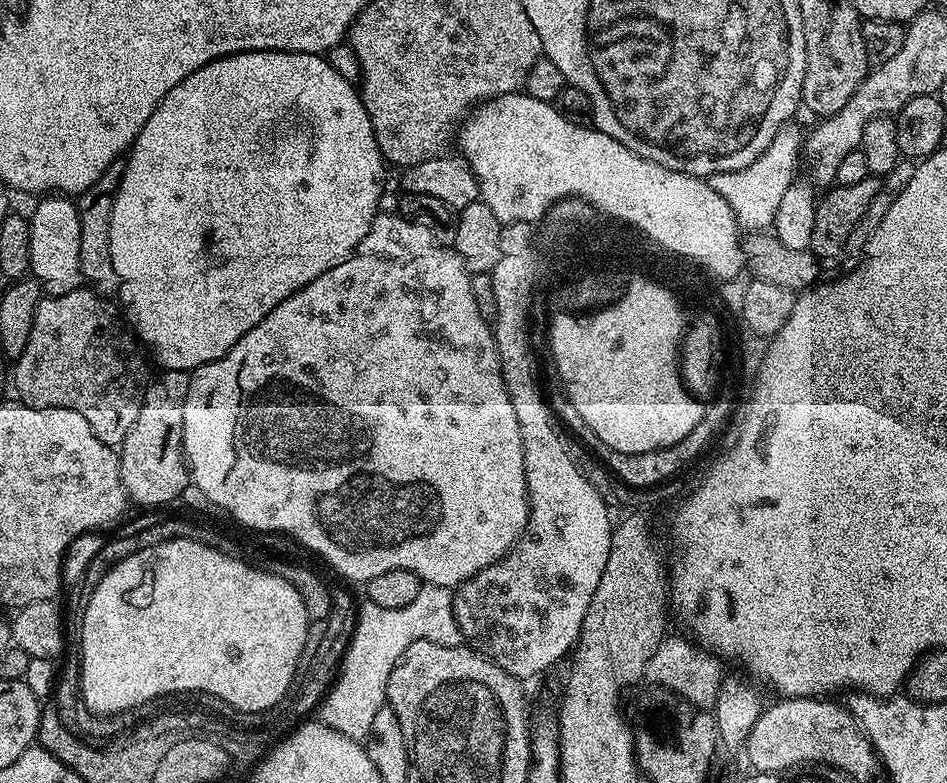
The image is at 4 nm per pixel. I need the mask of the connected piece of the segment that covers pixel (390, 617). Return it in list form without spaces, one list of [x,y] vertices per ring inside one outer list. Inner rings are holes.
[[[424,584],[410,606],[402,610],[386,610],[365,599],[356,613],[356,626],[339,671],[327,695],[318,707],[319,723],[346,734],[346,738],[363,741],[370,734],[370,725],[388,699],[388,679],[394,666],[414,642],[438,642],[438,646],[461,647],[460,627],[454,618],[453,589]]]

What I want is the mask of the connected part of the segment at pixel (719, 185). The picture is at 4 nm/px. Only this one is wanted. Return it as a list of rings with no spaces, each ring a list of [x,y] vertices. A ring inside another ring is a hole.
[[[796,122],[786,123],[778,130],[778,134],[774,134],[770,146],[766,146],[766,150],[762,150],[762,154],[750,162],[750,166],[707,177],[710,190],[726,200],[741,229],[749,228],[749,233],[760,234],[773,227],[778,206],[797,179],[796,160],[798,164],[805,139],[805,133],[800,133]]]

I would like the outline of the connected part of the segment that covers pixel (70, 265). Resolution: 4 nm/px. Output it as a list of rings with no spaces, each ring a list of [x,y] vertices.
[[[48,194],[36,204],[28,220],[30,226],[30,276],[40,283],[41,293],[50,296],[70,294],[81,287],[80,219],[75,203],[64,194]]]

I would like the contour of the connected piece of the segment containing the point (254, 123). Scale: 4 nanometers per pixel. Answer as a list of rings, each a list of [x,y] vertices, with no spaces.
[[[239,52],[233,56],[220,56],[217,60],[211,60],[206,66],[194,70],[194,74],[190,74],[190,78],[182,78],[182,82],[178,82],[178,86],[174,86],[174,90],[170,90],[170,94],[166,94],[166,98],[162,98],[162,102],[158,102],[154,114],[150,114],[150,118],[146,118],[146,126],[142,126],[138,138],[127,153],[124,177],[120,183],[120,189],[116,192],[114,210],[110,218],[110,254],[114,258],[114,274],[118,274],[120,283],[118,304],[131,331],[138,337],[139,343],[147,349],[150,356],[150,351],[152,351],[151,359],[153,361],[156,359],[161,364],[159,366],[161,369],[173,372],[188,372],[199,368],[202,364],[214,362],[225,356],[246,334],[250,334],[250,330],[254,330],[254,326],[258,326],[258,322],[262,322],[262,318],[266,318],[266,314],[270,314],[270,310],[274,310],[274,306],[286,302],[286,298],[290,298],[298,290],[302,290],[307,284],[314,282],[314,278],[326,274],[326,270],[334,270],[334,266],[338,266],[338,262],[346,262],[346,258],[350,258],[350,254],[356,249],[358,242],[362,242],[362,238],[366,238],[374,218],[380,212],[378,198],[386,190],[384,168],[386,169],[386,161],[380,155],[380,147],[374,138],[374,130],[370,126],[366,106],[360,101],[357,85],[353,81],[342,78],[342,74],[338,74],[338,70],[334,70],[334,66],[330,66],[330,62],[323,55],[306,54],[305,52]]]

